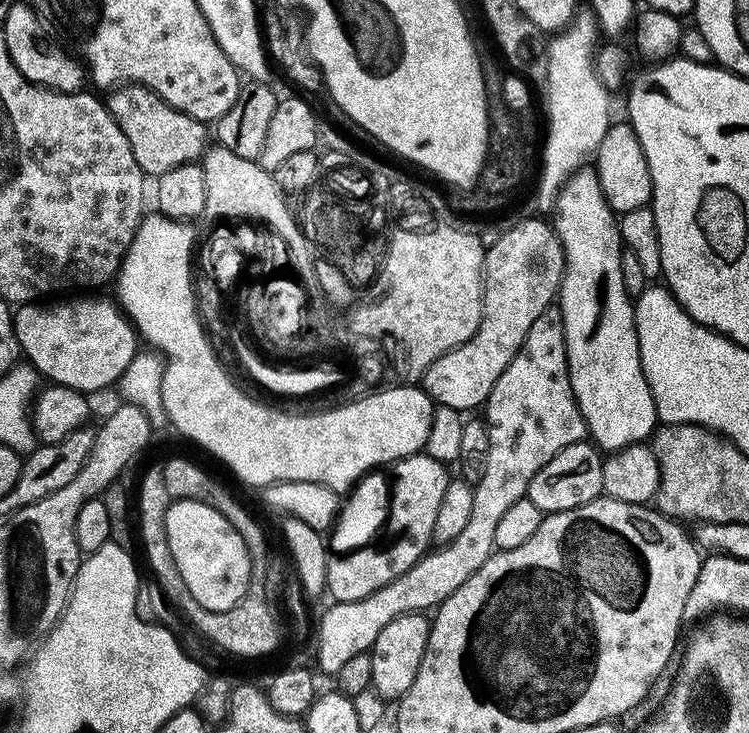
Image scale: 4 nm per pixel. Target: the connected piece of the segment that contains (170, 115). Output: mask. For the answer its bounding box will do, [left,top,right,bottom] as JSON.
[107,84,210,178]

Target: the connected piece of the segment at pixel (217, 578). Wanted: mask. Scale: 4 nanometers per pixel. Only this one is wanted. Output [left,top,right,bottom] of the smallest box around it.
[164,500,254,612]

